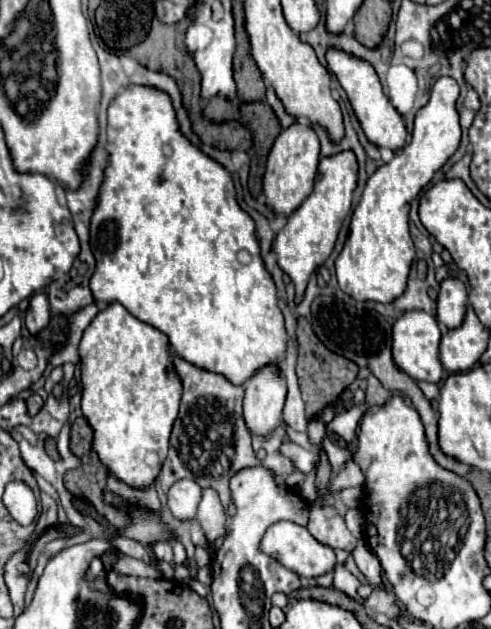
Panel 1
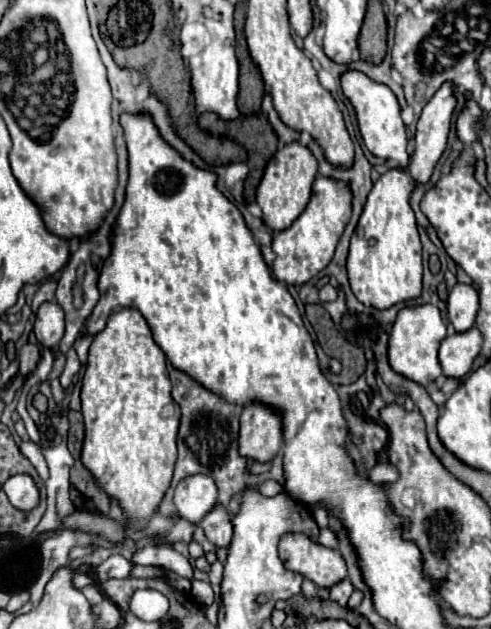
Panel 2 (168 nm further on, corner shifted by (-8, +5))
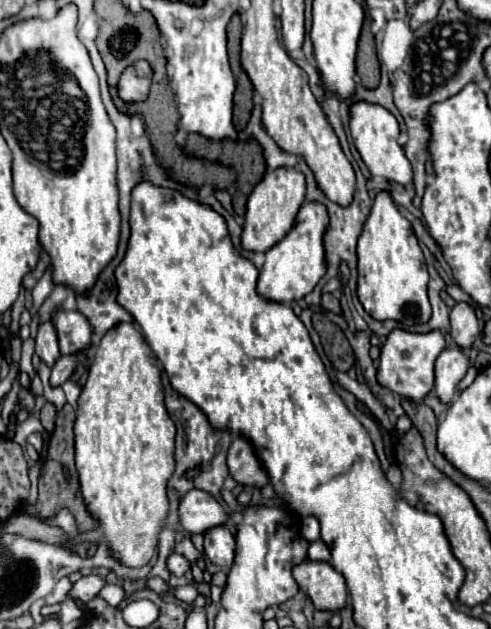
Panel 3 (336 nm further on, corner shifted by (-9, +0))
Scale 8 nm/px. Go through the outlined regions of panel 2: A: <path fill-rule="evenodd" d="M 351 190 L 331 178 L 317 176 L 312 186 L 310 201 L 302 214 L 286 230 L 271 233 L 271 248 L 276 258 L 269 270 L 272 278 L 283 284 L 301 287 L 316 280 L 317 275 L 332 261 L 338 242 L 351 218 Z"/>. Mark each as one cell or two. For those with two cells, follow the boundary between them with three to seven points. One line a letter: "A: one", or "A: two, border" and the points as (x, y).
A: one

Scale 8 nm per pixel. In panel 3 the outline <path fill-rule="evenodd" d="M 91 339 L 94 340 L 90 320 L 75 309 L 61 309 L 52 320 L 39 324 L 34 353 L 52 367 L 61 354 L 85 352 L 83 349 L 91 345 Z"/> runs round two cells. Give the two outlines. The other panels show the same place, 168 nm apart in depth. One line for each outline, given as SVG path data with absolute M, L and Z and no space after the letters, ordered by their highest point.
M75 309L56 311L52 322L63 355L85 352L83 349L91 345L91 339L94 340L90 320Z
M52 320L39 324L37 337L34 338L35 352L47 365L54 365L61 357L58 335Z

